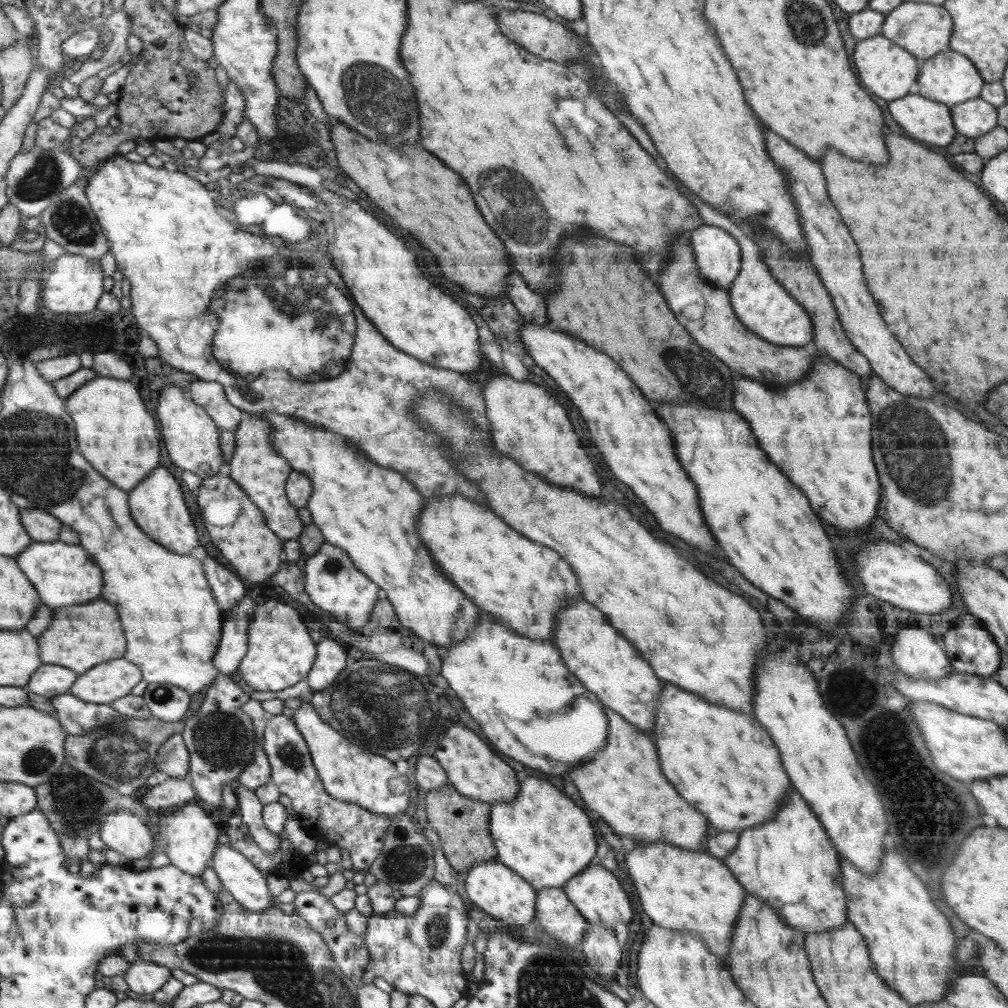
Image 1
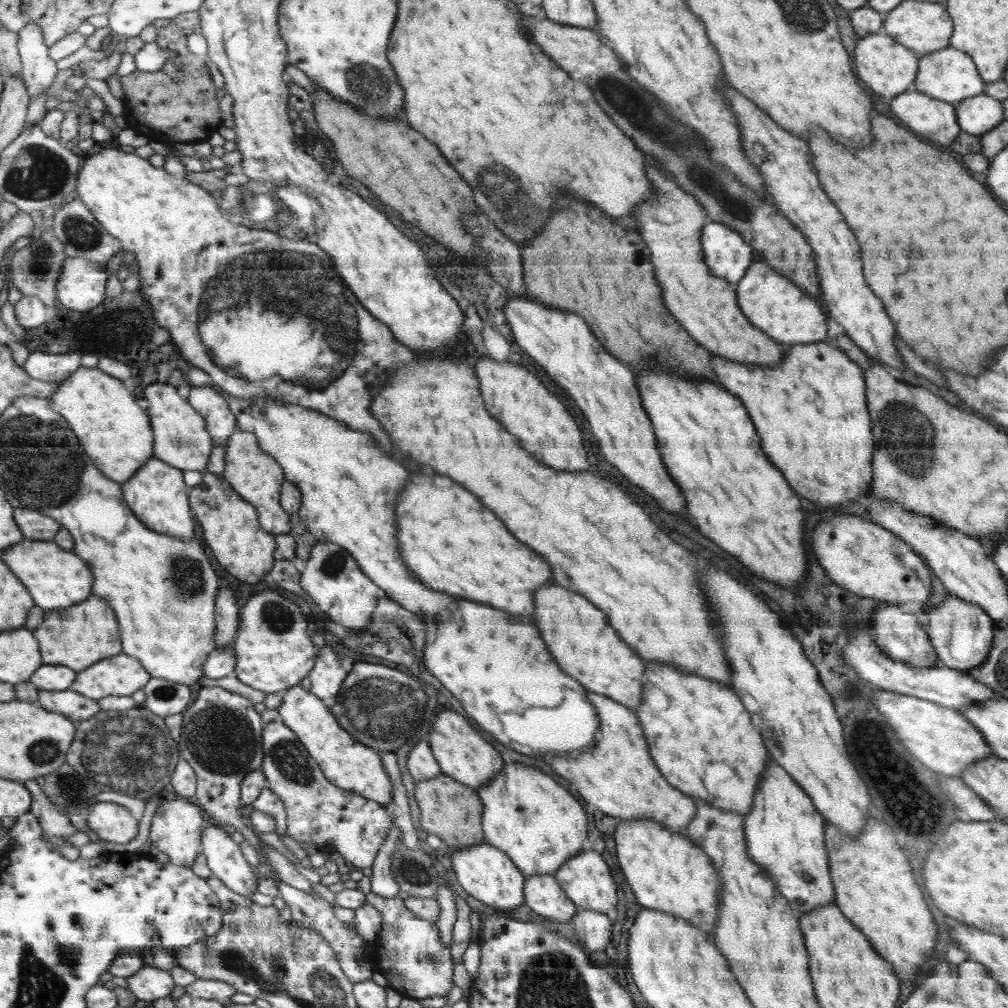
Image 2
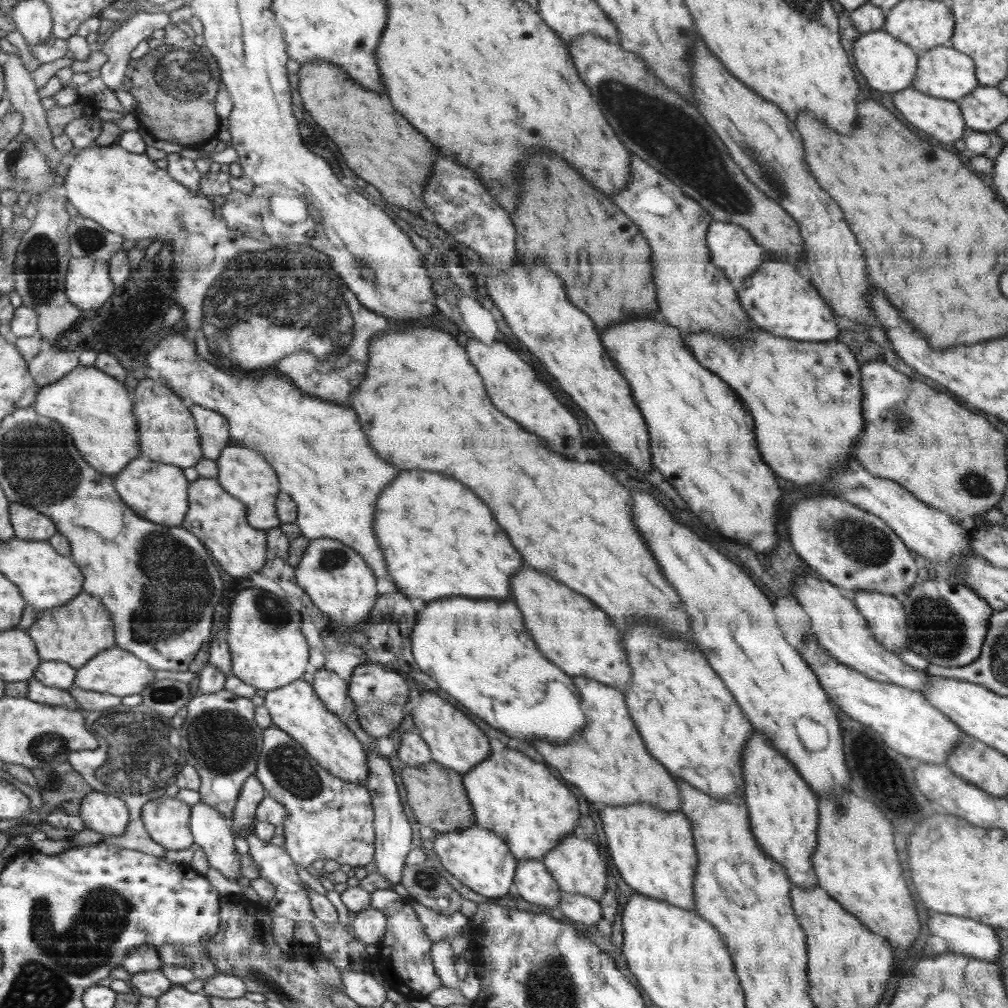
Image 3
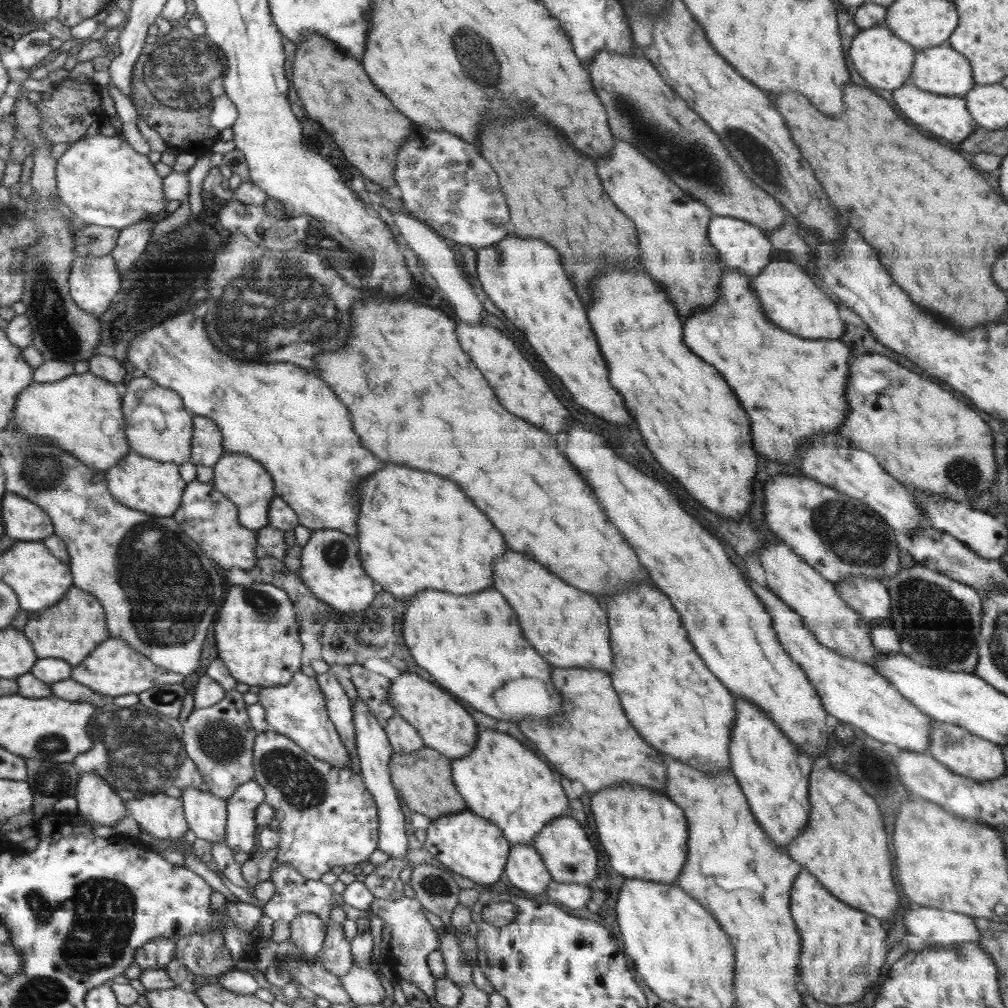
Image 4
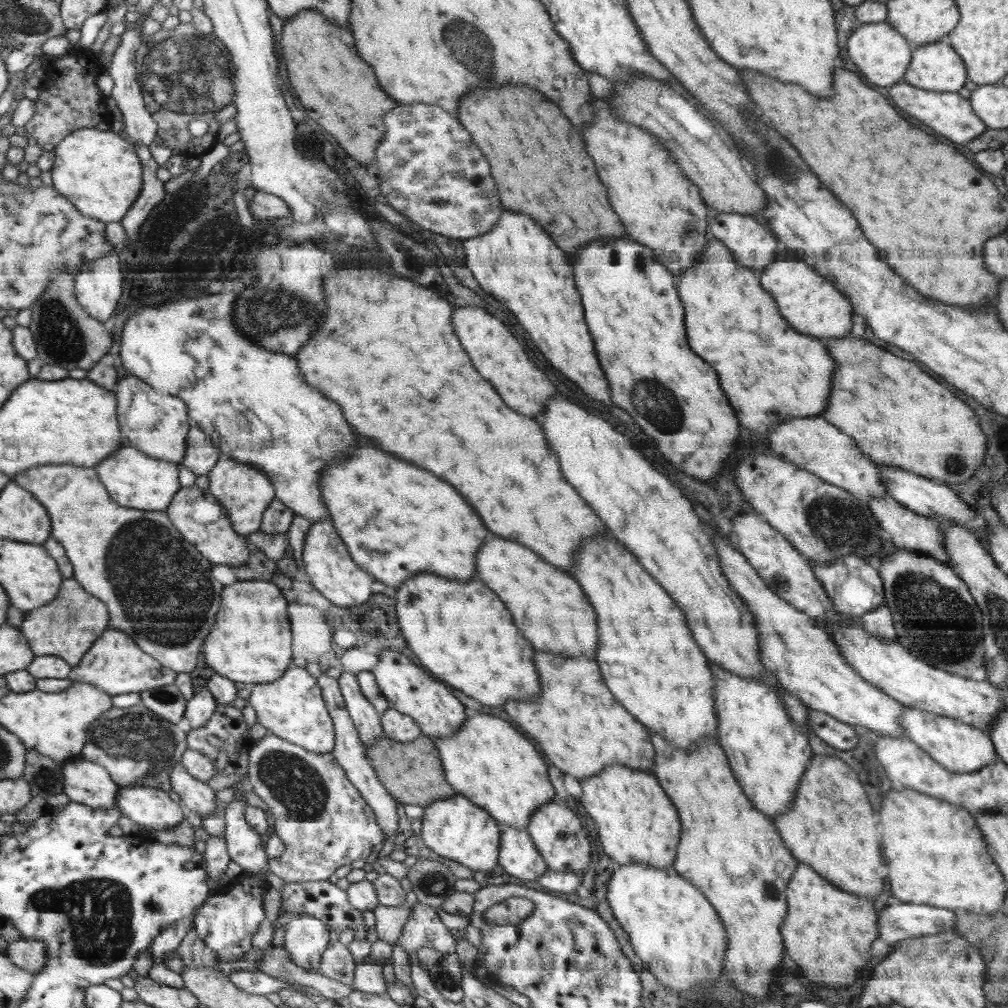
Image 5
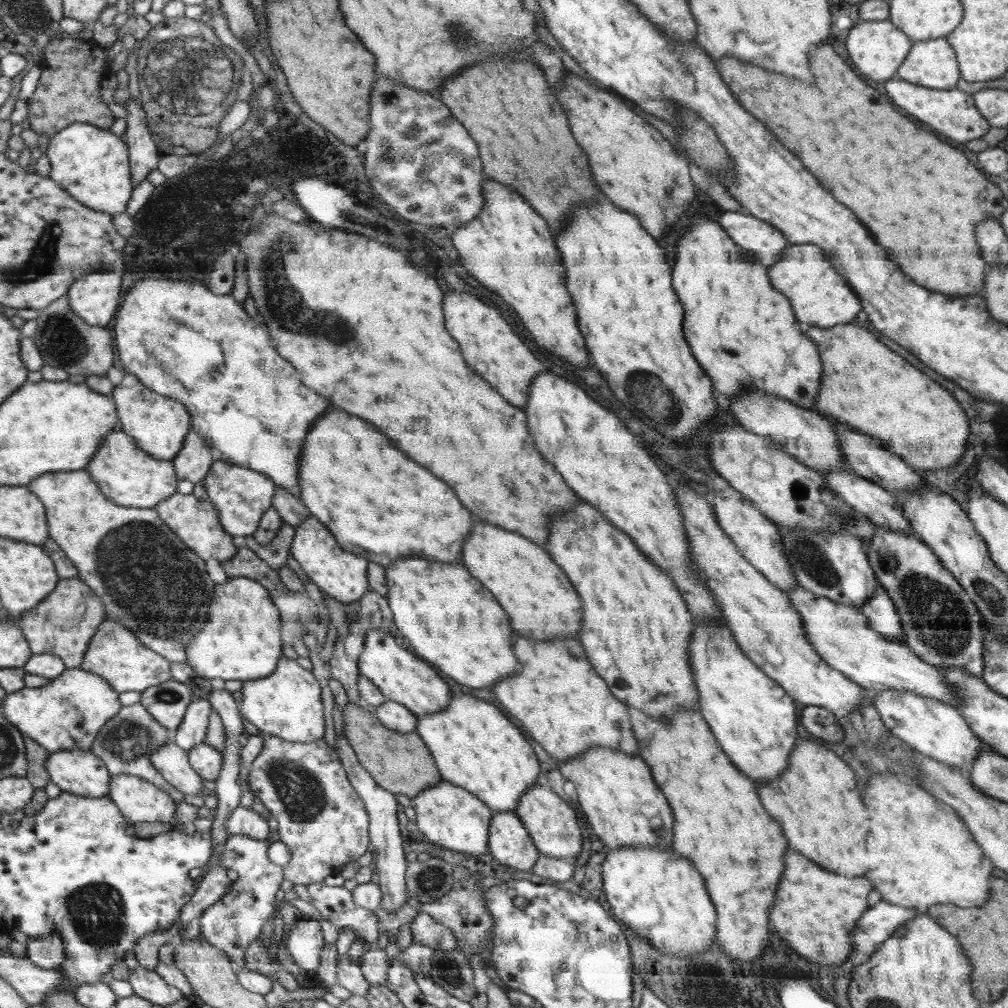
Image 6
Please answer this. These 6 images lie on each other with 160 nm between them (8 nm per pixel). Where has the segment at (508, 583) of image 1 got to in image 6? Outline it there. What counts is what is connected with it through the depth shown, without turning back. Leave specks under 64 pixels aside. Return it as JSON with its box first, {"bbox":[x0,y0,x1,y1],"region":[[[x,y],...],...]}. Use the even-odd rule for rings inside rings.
{"bbox":[299,408,472,568],"region":[[[330,408],[307,434],[304,458],[300,458],[299,485],[301,501],[312,517],[328,527],[339,546],[352,554],[363,555],[368,562],[384,568],[398,558],[426,556],[440,562],[460,562],[462,544],[472,530],[472,514],[460,504],[454,490],[432,472],[392,448],[388,438],[362,418]]]}

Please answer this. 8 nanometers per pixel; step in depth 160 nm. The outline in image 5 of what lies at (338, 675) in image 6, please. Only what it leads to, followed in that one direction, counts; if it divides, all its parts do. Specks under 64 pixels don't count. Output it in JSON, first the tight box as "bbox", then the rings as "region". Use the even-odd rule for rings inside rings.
{"bbox":[339,671,383,746],"region":[[[343,671],[339,678],[339,687],[346,699],[363,746],[370,746],[377,738],[383,736],[381,716],[373,704],[362,694],[356,675]]]}

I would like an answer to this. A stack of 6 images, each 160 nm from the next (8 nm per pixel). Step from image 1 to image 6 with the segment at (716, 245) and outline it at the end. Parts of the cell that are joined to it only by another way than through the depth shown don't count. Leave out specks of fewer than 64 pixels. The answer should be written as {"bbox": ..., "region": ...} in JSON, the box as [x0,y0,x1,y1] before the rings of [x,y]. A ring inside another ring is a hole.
{"bbox":[720,211,788,267],"region":[[[728,211],[720,216],[720,225],[727,231],[730,237],[744,249],[755,254],[755,258],[767,267],[774,265],[780,260],[780,252],[786,248],[788,238],[778,227],[771,223],[764,222],[763,219],[756,218],[745,211]]]}

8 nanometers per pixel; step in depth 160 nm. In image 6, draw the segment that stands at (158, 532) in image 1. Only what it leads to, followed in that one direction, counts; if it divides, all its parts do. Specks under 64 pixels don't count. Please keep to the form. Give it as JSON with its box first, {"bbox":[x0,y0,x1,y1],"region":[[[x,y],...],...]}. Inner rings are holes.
{"bbox":[88,428,178,508],"region":[[[120,428],[114,429],[104,437],[96,458],[92,458],[92,466],[88,472],[96,482],[100,482],[100,490],[112,498],[112,502],[120,502],[120,506],[155,508],[178,492],[178,475],[172,461],[154,458],[138,446],[135,438]]]}

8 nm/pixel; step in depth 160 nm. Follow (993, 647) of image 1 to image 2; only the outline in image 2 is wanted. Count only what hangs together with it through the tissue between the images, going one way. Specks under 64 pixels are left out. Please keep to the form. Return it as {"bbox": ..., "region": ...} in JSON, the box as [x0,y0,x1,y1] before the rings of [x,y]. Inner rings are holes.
{"bbox":[926,593,996,671],"region":[[[949,593],[938,607],[928,609],[927,615],[926,632],[941,666],[966,671],[985,662],[993,645],[996,626],[980,606]]]}

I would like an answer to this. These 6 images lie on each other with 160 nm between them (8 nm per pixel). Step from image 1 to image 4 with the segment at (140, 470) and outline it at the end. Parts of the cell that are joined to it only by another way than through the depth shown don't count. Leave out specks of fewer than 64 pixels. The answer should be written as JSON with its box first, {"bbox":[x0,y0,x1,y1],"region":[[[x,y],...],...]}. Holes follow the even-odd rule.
{"bbox":[7,371,130,470],"region":[[[90,371],[83,374],[73,372],[62,380],[34,382],[24,389],[18,396],[14,417],[7,428],[32,437],[44,436],[37,439],[50,440],[54,446],[74,452],[76,458],[88,462],[88,466],[108,470],[130,452],[130,443],[126,442],[127,434],[124,434],[127,424],[122,418],[122,404],[112,382]]]}

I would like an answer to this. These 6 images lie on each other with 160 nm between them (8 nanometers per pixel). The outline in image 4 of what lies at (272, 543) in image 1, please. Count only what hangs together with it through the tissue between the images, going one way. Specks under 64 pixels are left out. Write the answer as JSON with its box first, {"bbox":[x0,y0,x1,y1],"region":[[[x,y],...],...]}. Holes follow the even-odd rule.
{"bbox":[172,480,256,571],"region":[[[193,480],[187,483],[182,504],[172,516],[179,526],[195,540],[211,560],[222,569],[240,568],[247,571],[256,565],[256,533],[239,522],[239,507],[227,498],[223,491],[216,490],[212,482]]]}

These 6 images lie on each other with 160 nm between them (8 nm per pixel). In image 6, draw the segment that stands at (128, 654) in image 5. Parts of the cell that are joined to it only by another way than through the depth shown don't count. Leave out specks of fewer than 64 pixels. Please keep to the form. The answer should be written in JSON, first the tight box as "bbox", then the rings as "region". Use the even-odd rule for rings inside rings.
{"bbox":[82,619,171,693],"region":[[[106,619],[102,622],[100,634],[96,634],[96,642],[88,645],[88,658],[83,658],[82,670],[102,675],[119,693],[150,689],[152,686],[170,681],[171,662],[150,647],[144,646],[130,629],[123,623]]]}

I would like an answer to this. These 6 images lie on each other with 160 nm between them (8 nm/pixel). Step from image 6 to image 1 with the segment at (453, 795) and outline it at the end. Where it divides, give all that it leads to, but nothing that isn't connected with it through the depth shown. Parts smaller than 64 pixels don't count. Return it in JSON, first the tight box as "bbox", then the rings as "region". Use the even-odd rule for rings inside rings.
{"bbox":[465,859,538,934],"region":[[[497,859],[477,862],[468,870],[465,888],[473,906],[479,907],[500,922],[523,926],[530,934],[535,924],[535,905],[538,901],[538,892],[531,883],[524,879],[522,875],[516,874],[516,871],[512,870],[511,867],[504,866],[504,863]]]}

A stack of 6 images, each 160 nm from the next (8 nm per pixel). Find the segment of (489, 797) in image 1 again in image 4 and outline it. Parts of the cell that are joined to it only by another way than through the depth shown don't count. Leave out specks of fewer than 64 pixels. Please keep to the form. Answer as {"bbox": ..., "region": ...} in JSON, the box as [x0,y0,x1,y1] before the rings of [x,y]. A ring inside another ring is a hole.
{"bbox":[390,674,478,761],"region":[[[401,674],[398,678],[391,679],[390,703],[396,707],[398,715],[417,727],[425,746],[438,750],[451,761],[471,754],[477,743],[478,730],[472,716],[446,692],[430,684],[430,680],[420,680],[416,674]]]}

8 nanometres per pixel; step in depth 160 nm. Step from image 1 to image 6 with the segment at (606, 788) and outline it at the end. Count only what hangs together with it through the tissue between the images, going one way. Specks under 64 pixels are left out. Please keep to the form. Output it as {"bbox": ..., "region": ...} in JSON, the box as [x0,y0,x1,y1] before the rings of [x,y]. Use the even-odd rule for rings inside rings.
{"bbox":[492,636,638,763],"region":[[[516,636],[516,658],[520,658],[520,672],[504,682],[498,682],[492,690],[496,690],[496,698],[516,720],[522,722],[522,728],[534,736],[534,740],[560,763],[572,761],[582,756],[595,746],[610,746],[612,750],[622,750],[626,754],[638,755],[638,744],[630,715],[620,704],[607,685],[607,681],[594,669],[587,658],[586,649],[580,640],[571,637],[555,638],[554,642],[536,642],[536,639]]]}

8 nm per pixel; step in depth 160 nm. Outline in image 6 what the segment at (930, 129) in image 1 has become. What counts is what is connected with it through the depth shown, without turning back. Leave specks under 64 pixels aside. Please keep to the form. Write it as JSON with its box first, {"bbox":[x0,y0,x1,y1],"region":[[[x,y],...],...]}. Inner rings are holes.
{"bbox":[886,76,991,142],"region":[[[894,76],[894,80],[886,82],[886,90],[896,106],[900,106],[914,118],[922,120],[934,130],[940,130],[942,134],[946,134],[956,142],[968,142],[968,140],[983,137],[991,128],[991,124],[976,110],[973,95],[959,89],[929,89],[927,86],[896,80]]]}

